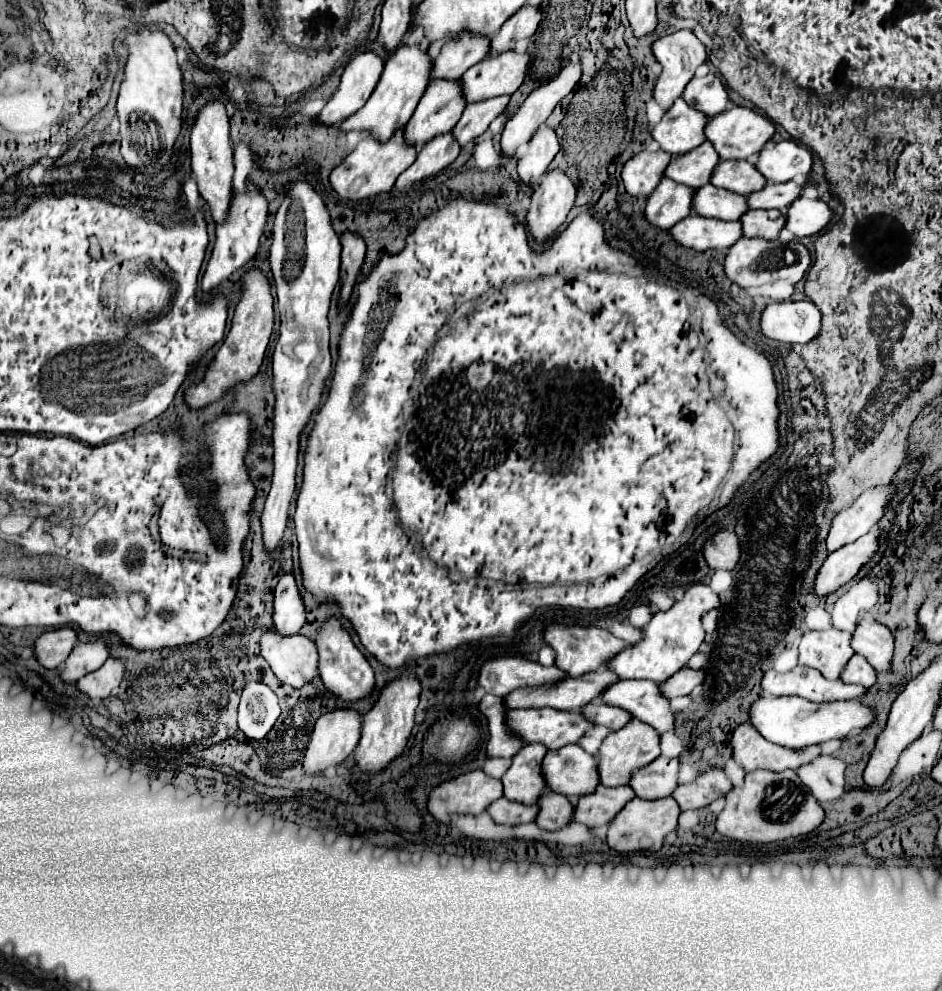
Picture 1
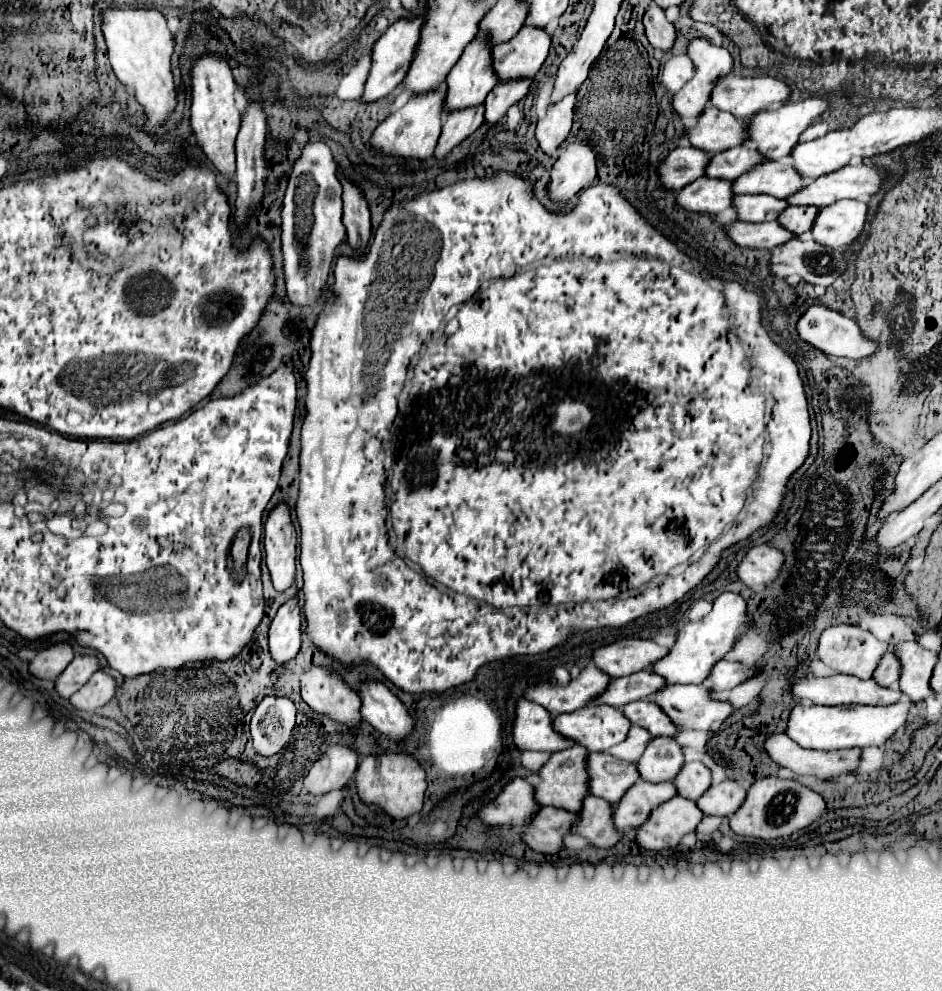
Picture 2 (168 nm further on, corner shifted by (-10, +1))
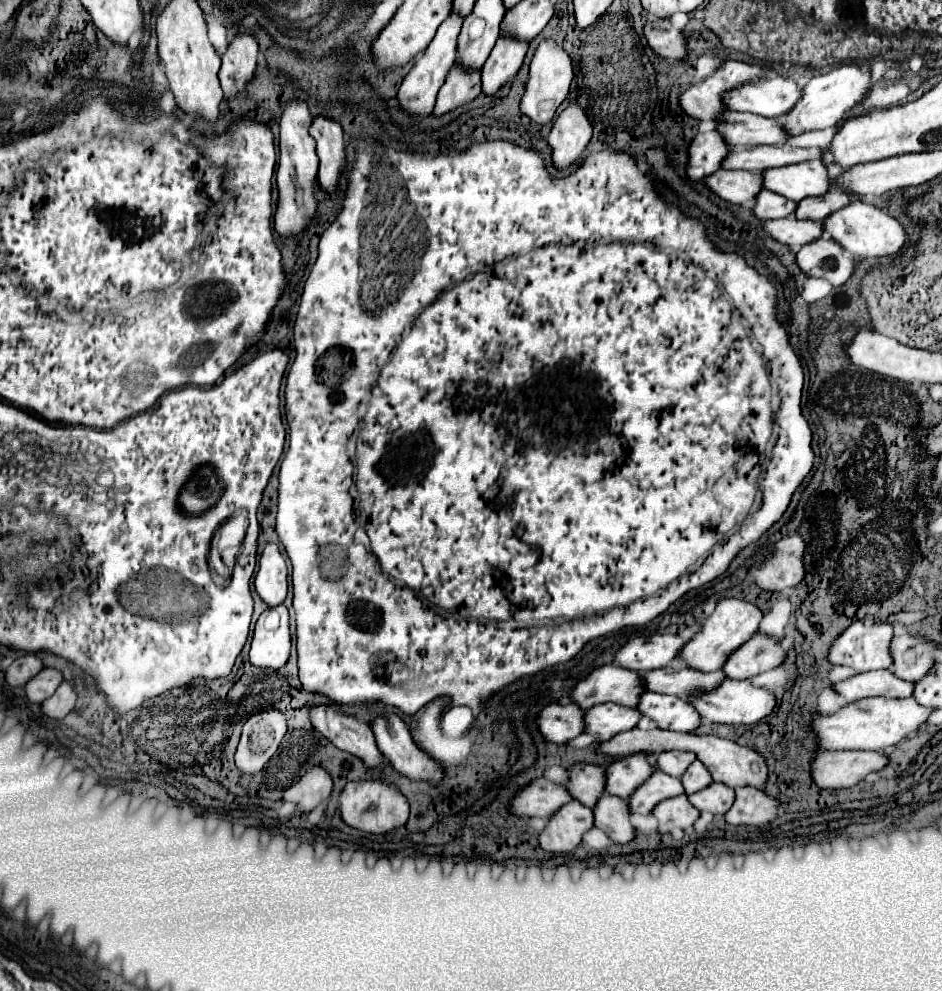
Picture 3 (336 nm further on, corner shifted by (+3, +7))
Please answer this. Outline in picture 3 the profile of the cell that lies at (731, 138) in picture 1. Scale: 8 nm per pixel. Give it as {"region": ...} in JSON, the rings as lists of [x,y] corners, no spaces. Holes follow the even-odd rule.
{"region":[[[843,64],[833,68],[827,74],[819,74],[813,76],[805,88],[801,90],[801,98],[799,102],[785,112],[783,116],[779,116],[779,124],[783,126],[783,130],[787,132],[789,138],[797,138],[801,134],[813,132],[813,130],[823,130],[829,126],[835,126],[839,120],[843,120],[847,116],[847,112],[871,90],[873,80],[871,80],[871,72],[863,72],[859,66],[855,64]]]}

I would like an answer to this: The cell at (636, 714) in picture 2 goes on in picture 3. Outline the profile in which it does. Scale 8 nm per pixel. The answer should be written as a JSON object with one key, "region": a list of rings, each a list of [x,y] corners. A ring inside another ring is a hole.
{"region":[[[641,692],[637,712],[657,722],[661,730],[693,732],[701,722],[699,714],[695,712],[695,708],[691,708],[687,700],[655,692]]]}

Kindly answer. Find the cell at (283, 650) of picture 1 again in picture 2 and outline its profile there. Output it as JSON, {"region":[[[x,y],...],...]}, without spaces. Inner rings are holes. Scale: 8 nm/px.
{"region":[[[312,666],[302,676],[302,700],[316,714],[328,716],[348,728],[358,728],[362,722],[360,696],[324,666]]]}

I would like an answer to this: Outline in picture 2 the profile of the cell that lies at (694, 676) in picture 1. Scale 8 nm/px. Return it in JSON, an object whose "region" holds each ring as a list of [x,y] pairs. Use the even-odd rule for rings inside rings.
{"region":[[[720,660],[710,676],[708,676],[708,686],[716,692],[722,692],[722,690],[732,690],[740,684],[744,684],[746,680],[754,678],[758,672],[762,672],[760,666],[744,666],[742,662],[730,662],[730,660]]]}

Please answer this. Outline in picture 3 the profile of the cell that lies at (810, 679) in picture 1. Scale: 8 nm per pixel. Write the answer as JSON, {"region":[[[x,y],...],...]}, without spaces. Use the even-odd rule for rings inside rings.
{"region":[[[873,670],[855,674],[847,680],[833,684],[833,690],[847,698],[847,702],[867,698],[867,696],[885,696],[885,698],[909,698],[913,692],[913,682],[899,680],[889,670]]]}

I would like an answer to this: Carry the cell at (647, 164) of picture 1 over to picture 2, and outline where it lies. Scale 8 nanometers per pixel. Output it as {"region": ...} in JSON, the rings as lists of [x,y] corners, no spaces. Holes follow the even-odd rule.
{"region":[[[694,146],[676,148],[660,164],[662,184],[670,190],[680,190],[682,186],[688,186],[696,178],[704,176],[704,170],[710,158],[712,156],[706,150],[700,150]]]}

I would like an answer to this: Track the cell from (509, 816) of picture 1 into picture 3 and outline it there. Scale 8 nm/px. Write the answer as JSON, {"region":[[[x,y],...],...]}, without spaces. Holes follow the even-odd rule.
{"region":[[[571,800],[561,806],[539,834],[539,846],[553,854],[573,852],[581,844],[583,832],[593,826],[591,808]]]}

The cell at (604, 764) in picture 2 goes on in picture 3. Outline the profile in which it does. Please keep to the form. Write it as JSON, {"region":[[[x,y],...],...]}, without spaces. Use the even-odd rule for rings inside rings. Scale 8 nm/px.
{"region":[[[643,754],[617,758],[605,764],[603,768],[605,768],[605,790],[619,798],[631,796],[631,792],[639,784],[643,784],[643,780],[647,780],[647,776],[651,776],[653,772],[651,764],[647,762],[647,756]]]}

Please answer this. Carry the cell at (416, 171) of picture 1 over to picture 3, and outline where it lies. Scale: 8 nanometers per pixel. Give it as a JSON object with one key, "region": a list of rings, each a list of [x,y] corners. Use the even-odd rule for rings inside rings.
{"region":[[[457,64],[449,70],[445,84],[441,86],[435,102],[433,116],[443,116],[459,106],[473,102],[481,94],[479,72],[463,72]]]}

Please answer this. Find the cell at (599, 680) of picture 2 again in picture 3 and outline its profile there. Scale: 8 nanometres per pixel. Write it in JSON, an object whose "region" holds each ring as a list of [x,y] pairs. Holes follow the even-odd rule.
{"region":[[[605,664],[591,670],[577,686],[571,690],[571,700],[587,710],[601,702],[615,702],[619,706],[635,706],[639,692],[643,690],[637,672]]]}

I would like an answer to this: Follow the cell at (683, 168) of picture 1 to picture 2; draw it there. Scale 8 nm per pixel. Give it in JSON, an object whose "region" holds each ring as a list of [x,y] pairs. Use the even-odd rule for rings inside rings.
{"region":[[[750,144],[736,146],[732,150],[714,154],[706,168],[706,176],[736,180],[740,178],[740,174],[746,174],[748,170],[752,170],[752,166],[758,166],[758,162],[764,162],[764,160],[766,158],[756,150],[756,146],[750,146]]]}

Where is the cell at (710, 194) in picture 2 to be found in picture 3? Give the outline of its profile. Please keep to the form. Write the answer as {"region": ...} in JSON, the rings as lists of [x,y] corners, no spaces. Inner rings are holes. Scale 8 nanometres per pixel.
{"region":[[[717,170],[703,178],[703,184],[721,200],[731,204],[753,202],[761,190],[761,174],[743,170]]]}

